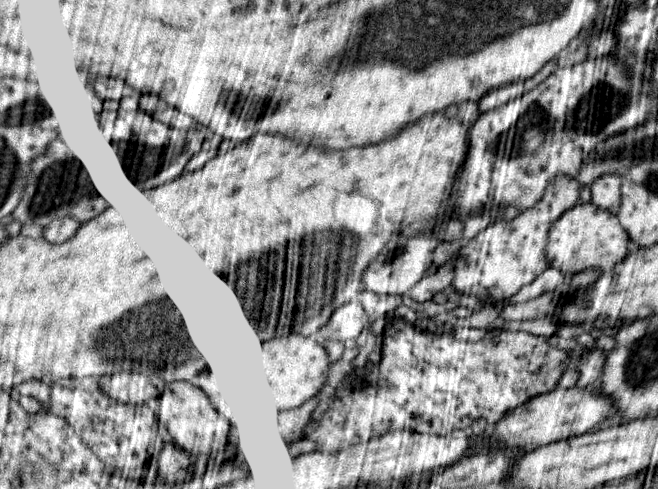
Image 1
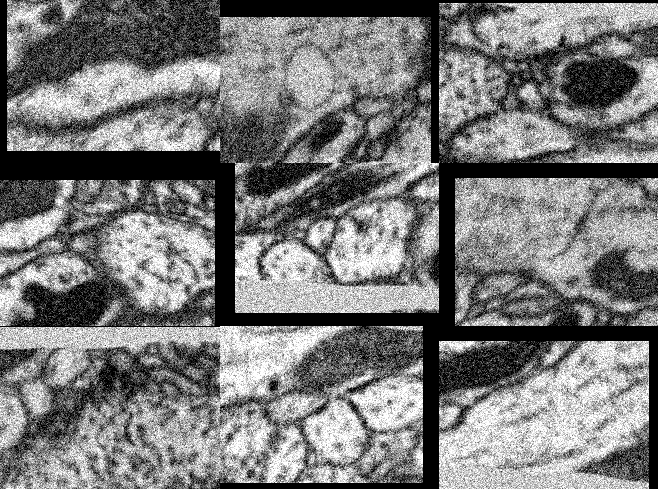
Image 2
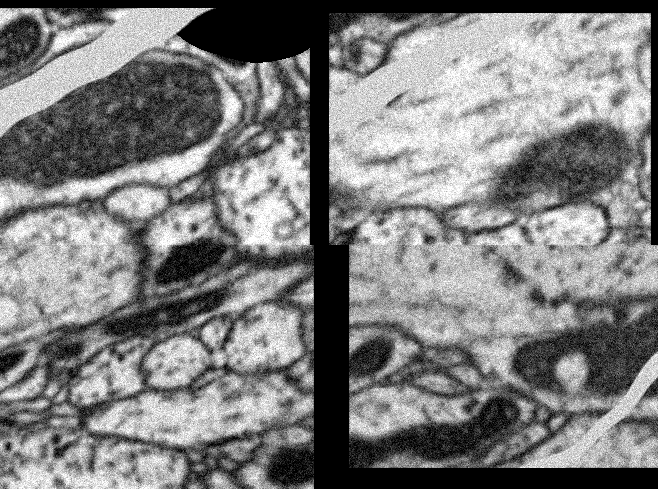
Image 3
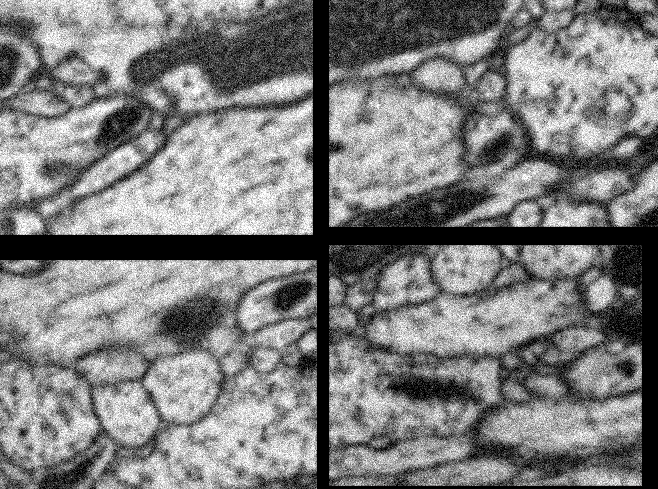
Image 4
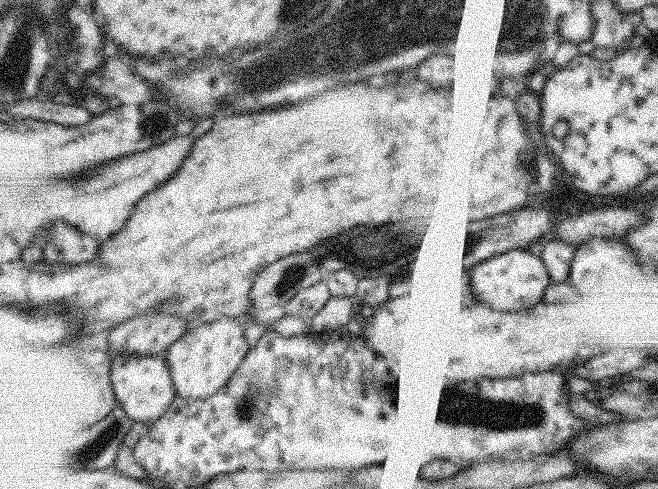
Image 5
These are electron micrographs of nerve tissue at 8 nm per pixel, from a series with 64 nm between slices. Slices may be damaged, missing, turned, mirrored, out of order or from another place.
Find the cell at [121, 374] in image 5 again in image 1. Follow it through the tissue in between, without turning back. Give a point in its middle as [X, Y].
[189, 414]

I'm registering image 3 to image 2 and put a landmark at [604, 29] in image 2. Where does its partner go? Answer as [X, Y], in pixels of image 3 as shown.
[295, 417]

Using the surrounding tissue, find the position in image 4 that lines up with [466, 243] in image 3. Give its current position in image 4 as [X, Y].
[94, 406]

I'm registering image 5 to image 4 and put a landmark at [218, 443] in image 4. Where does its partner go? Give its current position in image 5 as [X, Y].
[229, 427]

